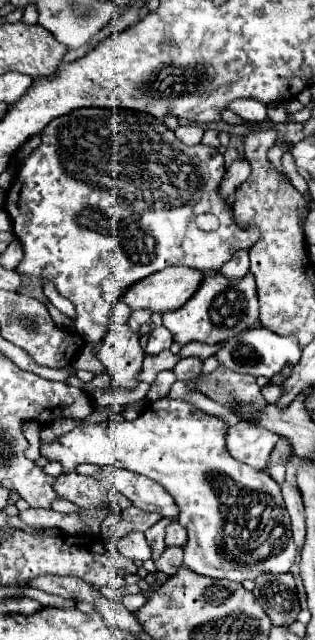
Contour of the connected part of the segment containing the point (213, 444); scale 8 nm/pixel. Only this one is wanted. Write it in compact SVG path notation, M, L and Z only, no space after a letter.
M161 398L151 402L143 414L133 422L113 422L103 420L89 426L75 428L67 434L61 434L57 440L45 444L41 442L39 450L51 462L59 462L63 472L75 470L79 464L97 464L97 466L117 466L141 476L147 476L159 482L177 502L181 514L179 524L187 528L187 544L183 564L195 574L209 578L227 578L243 582L255 578L257 574L285 574L299 554L291 530L287 510L281 506L281 486L265 472L257 472L247 464L237 462L225 448L225 422L197 410L185 400Z

